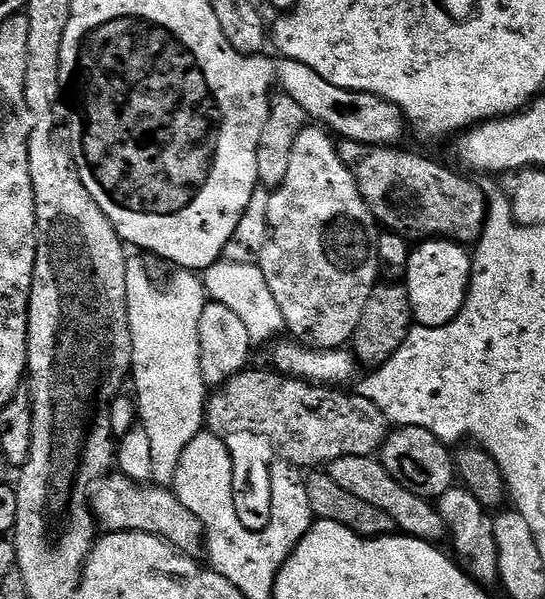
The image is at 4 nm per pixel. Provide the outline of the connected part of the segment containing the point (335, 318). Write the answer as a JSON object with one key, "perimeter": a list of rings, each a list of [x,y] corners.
{"perimeter":[[[307,125],[296,137],[296,145],[292,145],[292,158],[288,165],[288,173],[284,176],[281,185],[270,191],[267,225],[270,227],[269,239],[267,244],[264,245],[263,252],[260,253],[257,265],[263,271],[268,287],[272,289],[272,294],[276,297],[277,304],[280,305],[285,330],[289,333],[291,331],[294,334],[291,336],[297,342],[312,347],[315,351],[336,351],[345,348],[353,340],[356,325],[360,325],[360,313],[364,313],[364,305],[368,305],[368,297],[373,293],[380,279],[376,249],[374,248],[374,242],[378,240],[380,234],[380,224],[375,221],[374,215],[368,209],[368,205],[356,185],[354,175],[350,172],[349,165],[340,157],[338,143],[321,126]]]}

